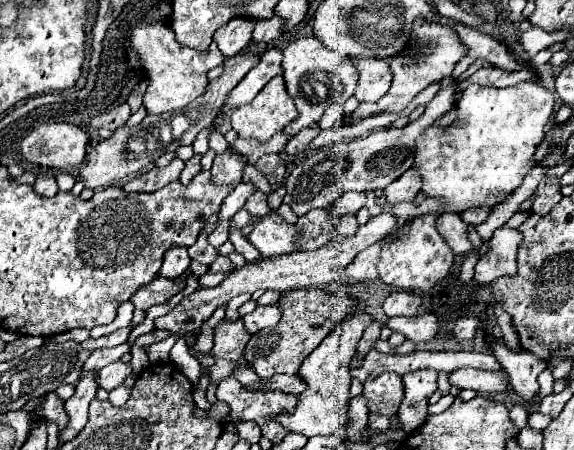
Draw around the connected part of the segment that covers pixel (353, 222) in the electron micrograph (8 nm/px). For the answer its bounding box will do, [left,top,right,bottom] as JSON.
[338,214,358,237]

